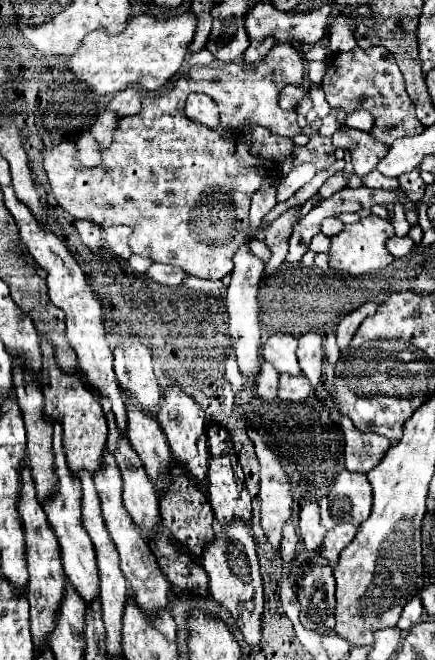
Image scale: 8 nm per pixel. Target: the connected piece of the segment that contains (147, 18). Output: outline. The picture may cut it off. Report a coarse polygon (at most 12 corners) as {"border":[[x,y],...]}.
{"border":[[137,14],[69,58],[101,96],[157,90],[181,68],[197,18]]}

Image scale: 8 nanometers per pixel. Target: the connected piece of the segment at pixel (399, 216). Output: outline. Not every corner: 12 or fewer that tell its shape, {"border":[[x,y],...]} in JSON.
{"border":[[395,204],[395,236],[407,236],[409,222],[401,204]]}

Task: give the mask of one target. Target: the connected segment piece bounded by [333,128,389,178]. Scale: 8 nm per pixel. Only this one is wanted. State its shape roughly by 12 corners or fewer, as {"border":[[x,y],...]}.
{"border":[[341,128],[333,144],[351,152],[361,178],[375,170],[389,150],[367,132]]}

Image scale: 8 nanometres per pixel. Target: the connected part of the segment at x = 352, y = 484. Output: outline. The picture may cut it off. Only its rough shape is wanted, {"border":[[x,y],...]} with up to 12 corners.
{"border":[[343,470],[329,492],[331,516],[359,526],[371,510],[365,474]]}

